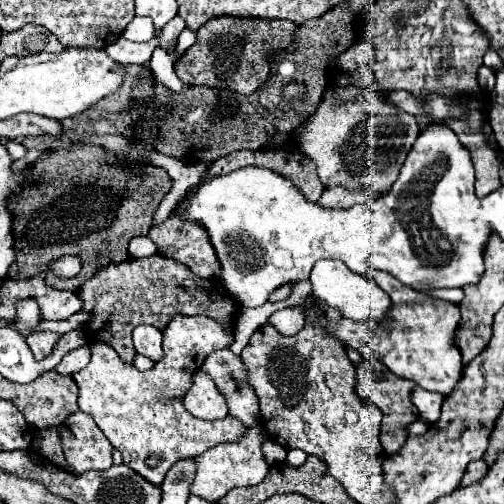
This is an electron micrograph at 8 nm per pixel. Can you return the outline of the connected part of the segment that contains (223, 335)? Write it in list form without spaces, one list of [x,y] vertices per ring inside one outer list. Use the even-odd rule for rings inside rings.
[[[179,315],[167,325],[167,329],[163,331],[165,357],[163,357],[163,361],[155,363],[155,367],[151,371],[137,371],[135,365],[127,365],[125,361],[121,361],[119,355],[115,353],[115,349],[111,349],[109,345],[91,343],[89,345],[89,349],[91,349],[89,365],[73,375],[73,379],[79,385],[79,409],[89,413],[95,419],[97,427],[103,431],[103,435],[109,439],[109,443],[121,451],[123,463],[127,467],[131,467],[135,473],[139,473],[149,483],[161,485],[165,473],[171,469],[171,465],[177,459],[201,455],[219,443],[239,441],[239,437],[243,437],[243,433],[247,429],[237,417],[225,417],[219,421],[203,421],[203,419],[197,419],[191,413],[187,413],[187,409],[183,407],[183,395],[191,387],[191,375],[195,373],[195,369],[199,369],[203,365],[203,361],[207,359],[209,353],[213,353],[217,349],[227,349],[231,343],[233,343],[231,335],[223,329],[223,325],[205,315],[197,315],[197,317]]]

